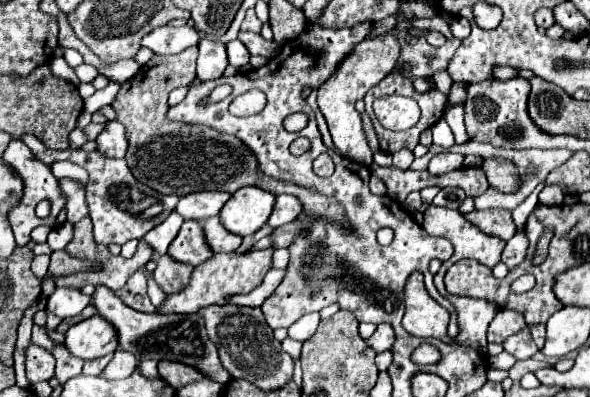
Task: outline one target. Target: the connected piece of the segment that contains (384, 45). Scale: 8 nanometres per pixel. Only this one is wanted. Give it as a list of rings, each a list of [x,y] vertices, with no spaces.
[[[384,32],[380,36],[368,38],[366,42],[360,42],[354,50],[354,54],[350,54],[350,58],[346,62],[342,62],[342,66],[338,66],[340,70],[336,70],[320,88],[318,88],[318,106],[328,122],[330,134],[332,134],[332,142],[336,146],[336,150],[354,160],[360,162],[364,166],[372,164],[372,150],[366,142],[364,130],[362,130],[362,120],[360,114],[356,112],[354,104],[358,100],[362,100],[366,96],[366,92],[376,86],[388,72],[394,70],[396,62],[400,58],[400,44],[394,32]]]

